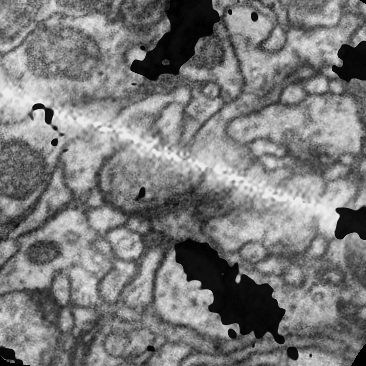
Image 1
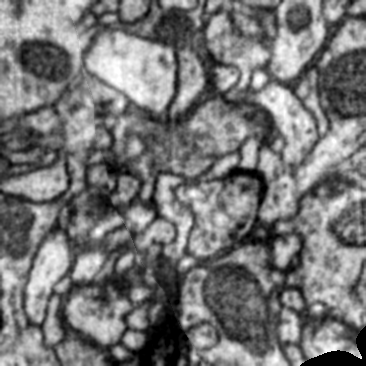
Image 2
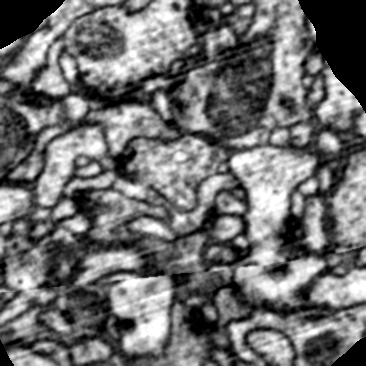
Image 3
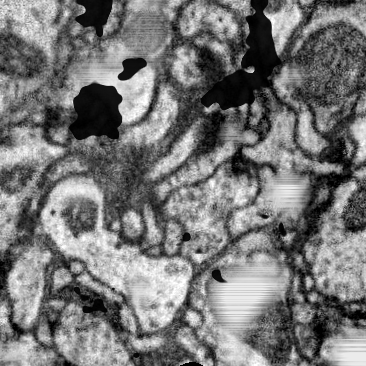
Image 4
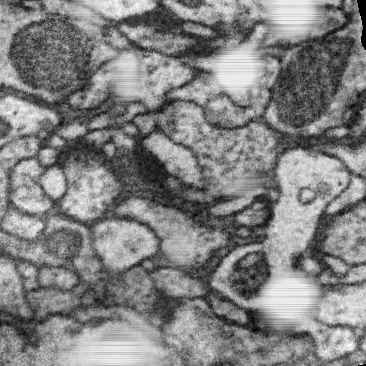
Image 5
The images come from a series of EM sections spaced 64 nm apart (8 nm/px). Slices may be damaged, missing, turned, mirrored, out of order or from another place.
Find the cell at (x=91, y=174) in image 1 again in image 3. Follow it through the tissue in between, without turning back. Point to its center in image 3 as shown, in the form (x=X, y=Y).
(x=59, y=168)

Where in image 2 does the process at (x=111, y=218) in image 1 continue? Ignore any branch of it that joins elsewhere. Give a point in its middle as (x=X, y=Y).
(x=259, y=80)

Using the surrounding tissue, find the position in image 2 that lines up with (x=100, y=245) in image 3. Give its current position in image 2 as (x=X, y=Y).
(x=203, y=102)

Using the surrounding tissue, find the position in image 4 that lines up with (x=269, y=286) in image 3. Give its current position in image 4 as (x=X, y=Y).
(x=72, y=203)

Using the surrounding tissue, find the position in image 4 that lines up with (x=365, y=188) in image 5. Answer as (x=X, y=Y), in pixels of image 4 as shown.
(x=136, y=340)

